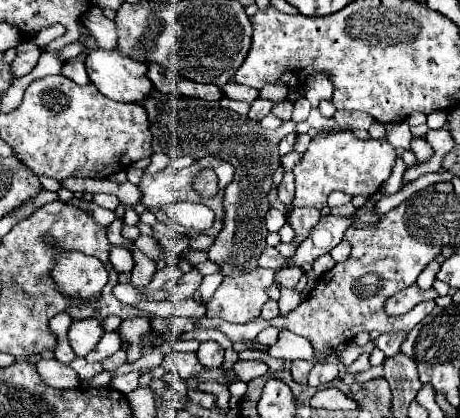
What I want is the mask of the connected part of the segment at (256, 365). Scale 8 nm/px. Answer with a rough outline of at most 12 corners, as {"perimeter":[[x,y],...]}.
{"perimeter":[[242,360],[233,369],[241,381],[268,371],[262,360]]}

